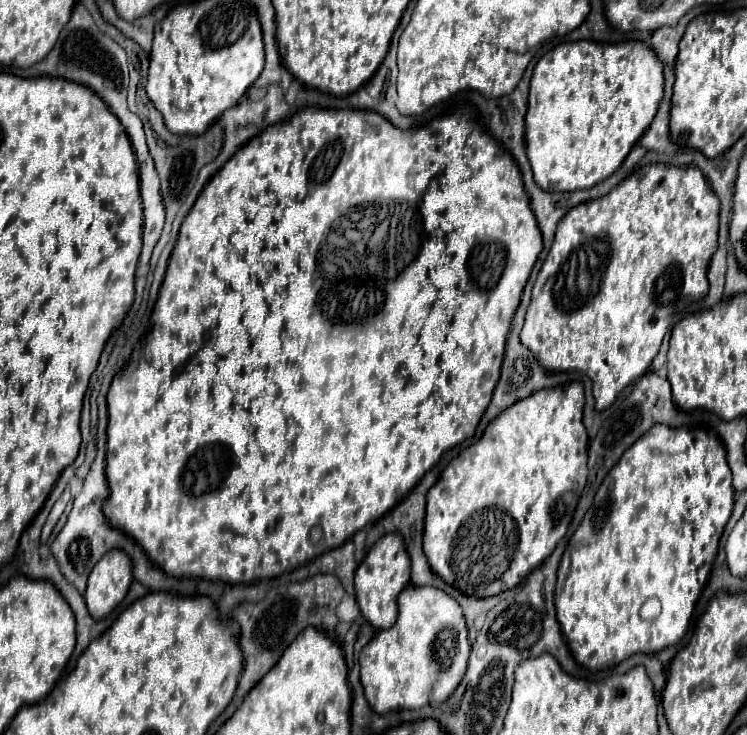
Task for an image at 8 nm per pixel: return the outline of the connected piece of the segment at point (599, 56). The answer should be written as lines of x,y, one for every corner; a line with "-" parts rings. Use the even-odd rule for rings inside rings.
644,41
562,43
540,57
530,81
526,113
526,151
534,181
544,191
590,189
608,179
654,119
664,91
662,61

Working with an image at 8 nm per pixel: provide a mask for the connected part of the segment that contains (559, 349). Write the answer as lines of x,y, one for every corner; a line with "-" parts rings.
650,163
644,167
638,167
632,175
628,175
624,181
620,181
608,195
594,199
594,201
586,201
574,209
570,209
558,223
558,231
552,243
552,249
538,273
538,279
534,283
532,289
532,301
526,313
526,321
524,327
520,331
520,341
524,347
528,347
538,363
542,363
542,367
546,367
548,371
582,371
586,373
592,383
594,383
594,399
596,399
596,409
608,409
618,393
630,385
632,381
636,381
638,377
642,377
654,355
660,349
662,337
668,331
670,323
672,323
672,315
674,315
674,307
680,299
684,297
692,297
694,301
702,299
708,293
708,279
706,279
706,271
710,265
710,259
718,247
718,215
720,215
720,201
714,195
714,191
710,191
708,181
704,179
702,171
696,165
688,165
688,167
670,167
664,163

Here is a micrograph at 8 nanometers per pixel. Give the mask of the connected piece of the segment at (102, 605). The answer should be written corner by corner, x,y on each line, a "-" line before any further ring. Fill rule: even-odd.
108,551
92,569
84,599
94,619
104,619
128,593
132,581
132,561
126,551

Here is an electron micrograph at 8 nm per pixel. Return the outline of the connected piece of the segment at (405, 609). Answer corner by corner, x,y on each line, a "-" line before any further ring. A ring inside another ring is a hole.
408,585
398,595
398,621
394,627
380,631
360,653
360,681
368,703
376,713
388,713
394,709
420,709
426,703
442,703
462,681
466,673
466,663
470,655
468,629
460,605
448,593
436,587
416,587

